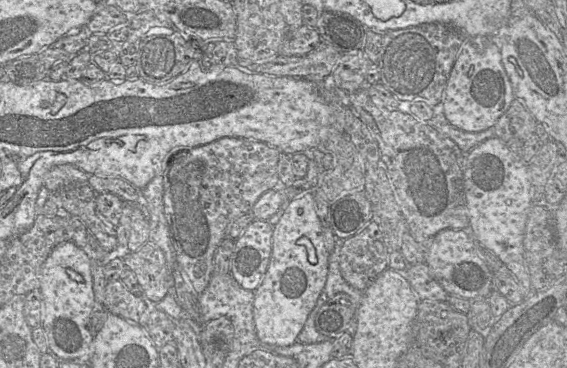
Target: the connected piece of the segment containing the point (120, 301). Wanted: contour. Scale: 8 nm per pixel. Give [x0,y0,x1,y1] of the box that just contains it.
[105,280,148,323]

